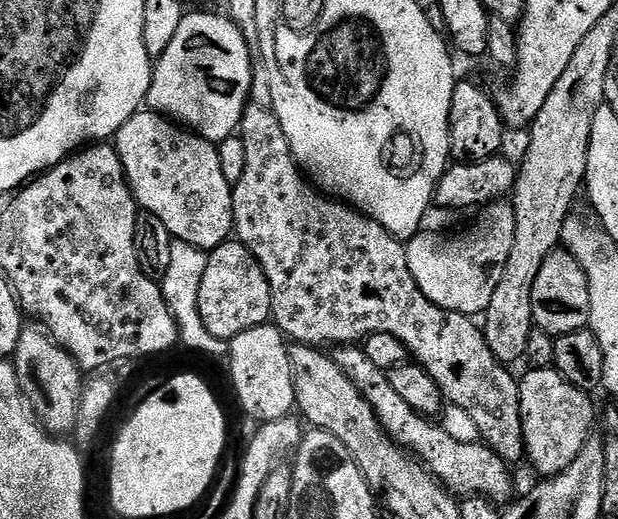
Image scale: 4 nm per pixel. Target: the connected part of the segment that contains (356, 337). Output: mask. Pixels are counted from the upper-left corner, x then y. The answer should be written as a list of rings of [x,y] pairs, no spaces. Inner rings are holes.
[[[248,104],[247,109],[243,112],[243,121],[238,127],[242,141],[245,147],[245,167],[244,175],[241,176],[239,182],[233,185],[231,194],[233,195],[233,219],[235,220],[234,236],[239,242],[246,247],[257,259],[259,266],[265,271],[265,279],[269,279],[269,287],[271,293],[271,311],[273,314],[274,324],[290,340],[298,344],[307,344],[312,347],[326,346],[326,342],[332,345],[356,344],[366,340],[370,333],[388,333],[389,335],[397,335],[397,339],[401,339],[401,343],[405,343],[408,354],[418,364],[423,366],[423,370],[434,379],[437,387],[443,393],[444,402],[456,405],[469,420],[475,424],[475,429],[480,433],[482,444],[488,445],[492,451],[498,455],[503,461],[508,463],[516,463],[515,461],[523,461],[525,450],[523,447],[523,424],[521,423],[521,403],[519,402],[519,381],[517,377],[511,374],[512,370],[503,362],[498,361],[493,355],[493,351],[489,351],[489,343],[485,339],[482,328],[478,324],[475,325],[470,316],[466,313],[458,313],[457,311],[449,311],[437,307],[437,303],[433,303],[429,299],[425,299],[425,295],[417,287],[417,279],[413,279],[413,271],[409,271],[409,259],[404,242],[398,241],[389,231],[385,231],[385,227],[381,227],[373,219],[369,219],[359,210],[351,208],[350,205],[338,200],[332,199],[324,195],[304,174],[298,165],[295,164],[295,157],[291,153],[289,147],[289,139],[285,139],[285,131],[281,131],[281,123],[277,119],[274,109],[266,104],[255,105]]]

